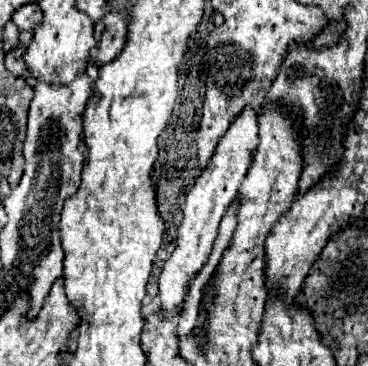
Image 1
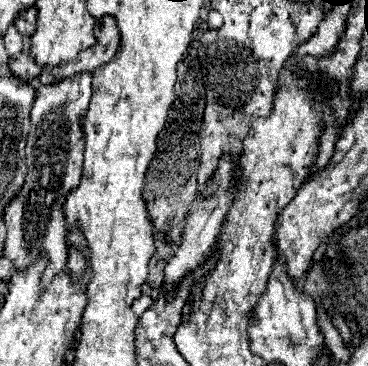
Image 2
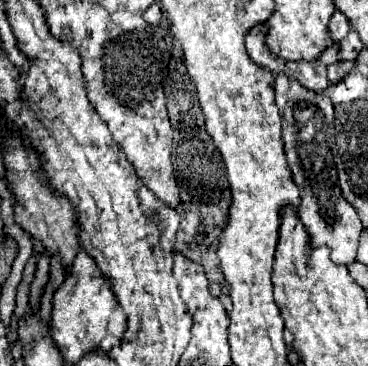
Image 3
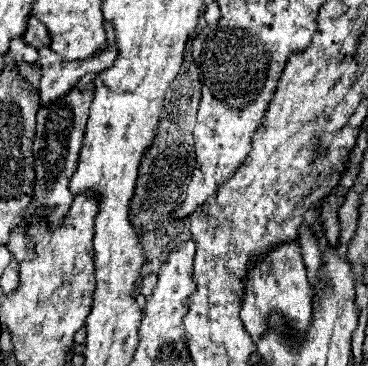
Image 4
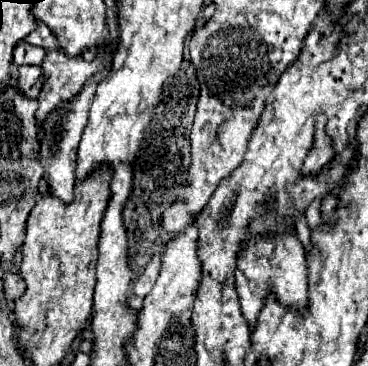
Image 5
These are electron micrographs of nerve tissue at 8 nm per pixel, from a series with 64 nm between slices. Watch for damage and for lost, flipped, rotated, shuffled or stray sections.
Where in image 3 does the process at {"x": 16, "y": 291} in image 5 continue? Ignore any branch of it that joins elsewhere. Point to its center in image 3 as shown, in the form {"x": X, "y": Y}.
{"x": 357, "y": 272}

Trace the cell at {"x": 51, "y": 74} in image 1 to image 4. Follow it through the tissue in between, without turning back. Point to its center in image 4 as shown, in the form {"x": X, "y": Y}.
{"x": 71, "y": 8}

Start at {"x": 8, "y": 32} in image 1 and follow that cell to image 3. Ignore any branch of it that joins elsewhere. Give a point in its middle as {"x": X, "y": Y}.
{"x": 350, "y": 46}

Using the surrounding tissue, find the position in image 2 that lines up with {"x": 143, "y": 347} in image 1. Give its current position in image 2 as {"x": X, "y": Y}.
{"x": 140, "y": 346}

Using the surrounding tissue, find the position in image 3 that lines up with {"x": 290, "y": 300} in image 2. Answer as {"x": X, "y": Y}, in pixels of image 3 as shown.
{"x": 76, "y": 301}

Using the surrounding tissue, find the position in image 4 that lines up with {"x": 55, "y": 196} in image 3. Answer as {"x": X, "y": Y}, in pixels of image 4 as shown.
{"x": 312, "y": 196}

